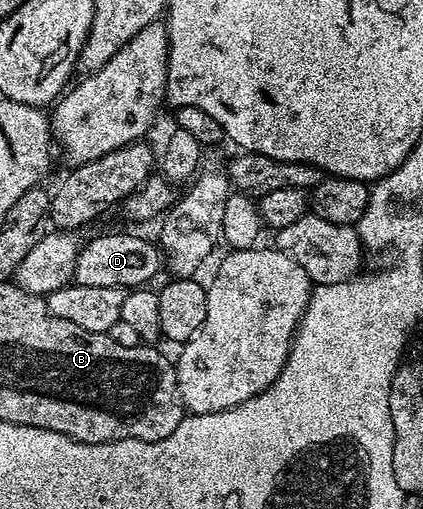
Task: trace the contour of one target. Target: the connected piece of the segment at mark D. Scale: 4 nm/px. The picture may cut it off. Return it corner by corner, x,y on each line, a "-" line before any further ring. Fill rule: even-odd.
133,232
100,234
85,241
76,257
74,278
79,285
90,288
140,288
162,268
162,256
155,241
139,238

